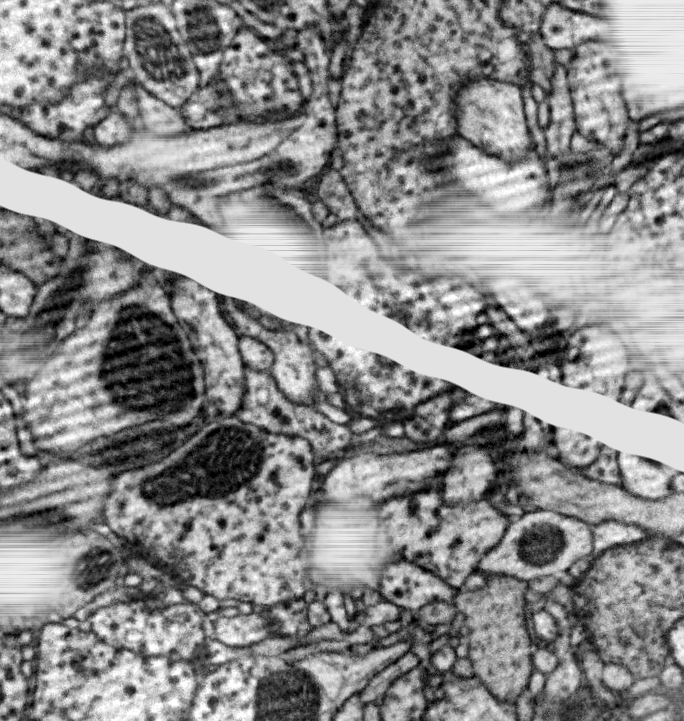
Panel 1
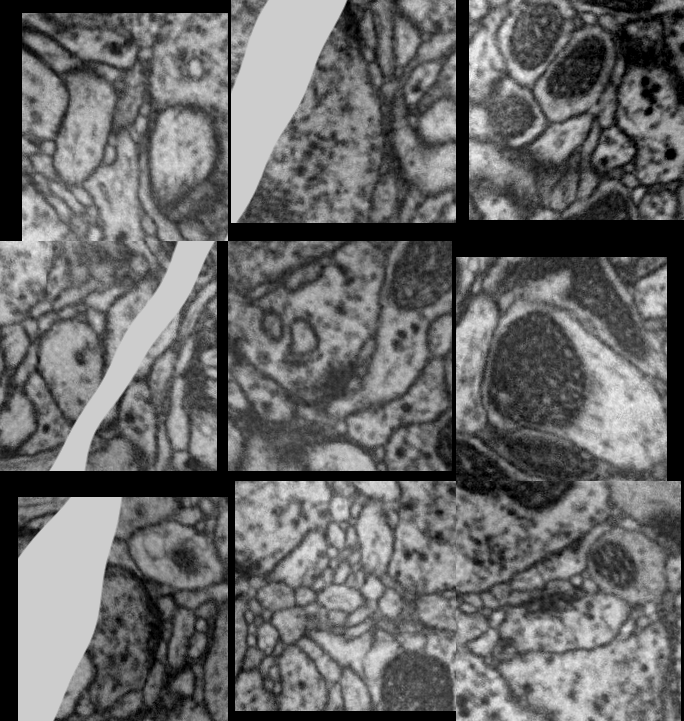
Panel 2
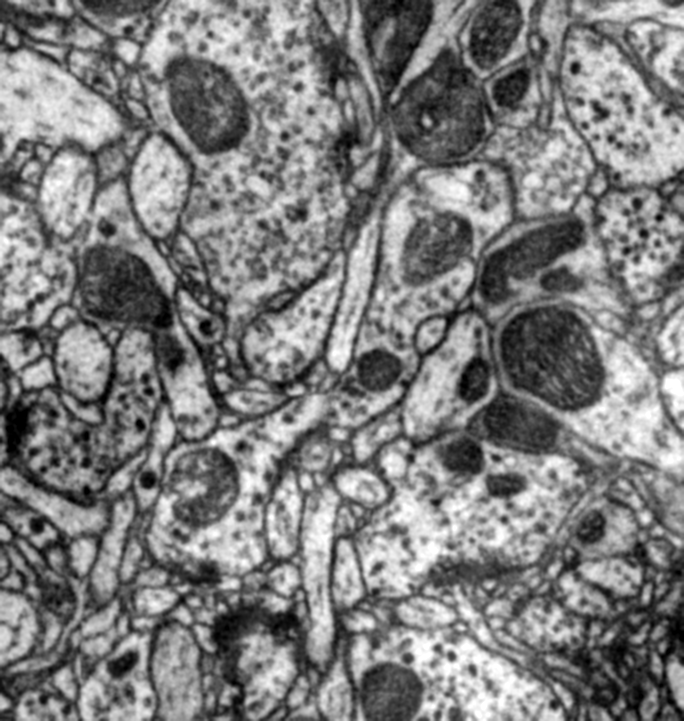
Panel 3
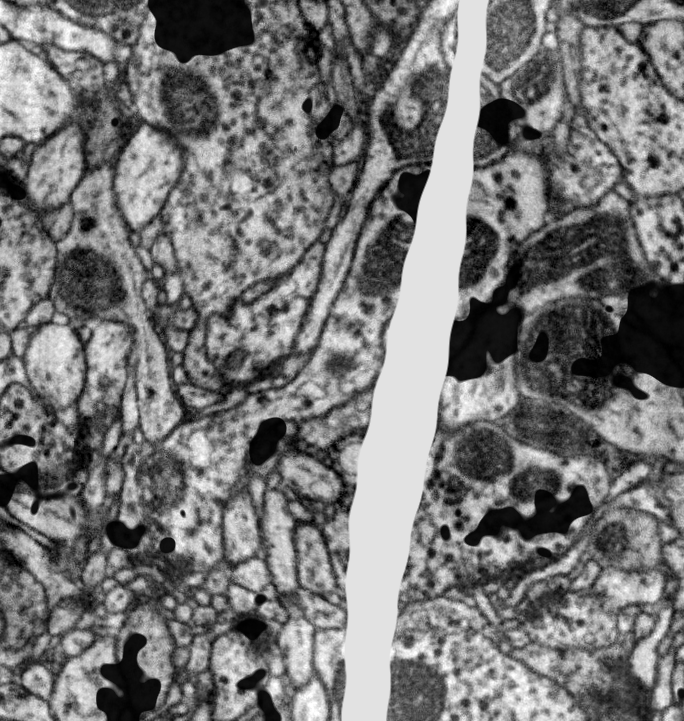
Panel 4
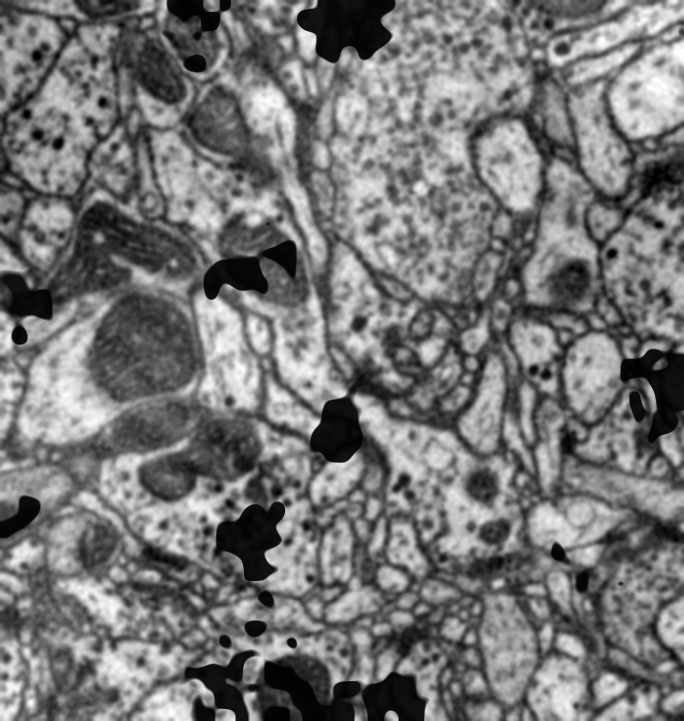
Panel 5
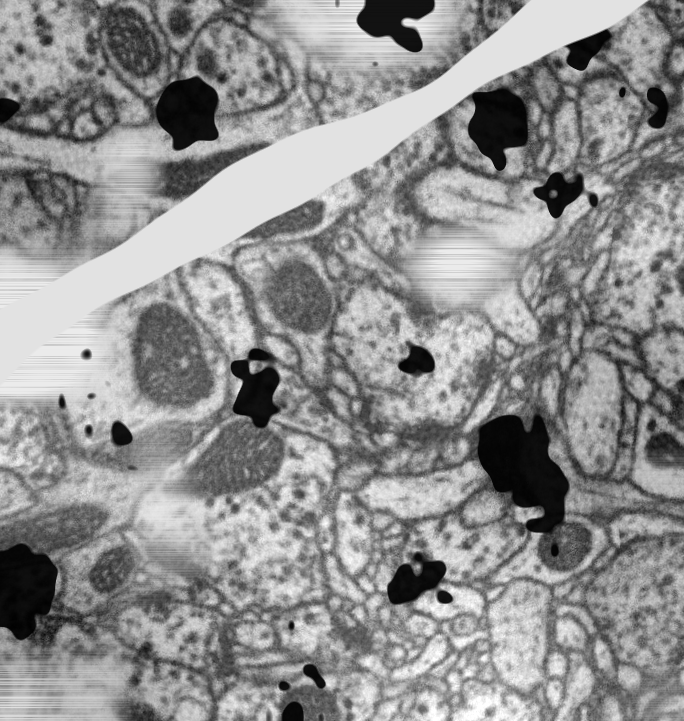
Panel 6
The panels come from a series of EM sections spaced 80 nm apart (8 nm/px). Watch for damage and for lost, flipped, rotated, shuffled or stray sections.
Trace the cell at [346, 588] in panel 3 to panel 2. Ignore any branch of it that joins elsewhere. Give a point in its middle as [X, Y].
[375, 540]

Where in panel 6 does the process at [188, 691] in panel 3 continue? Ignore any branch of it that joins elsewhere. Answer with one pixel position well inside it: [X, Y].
[518, 620]

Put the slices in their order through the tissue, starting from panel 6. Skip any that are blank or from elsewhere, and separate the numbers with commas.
6, 1, 2, 5, 4, 3

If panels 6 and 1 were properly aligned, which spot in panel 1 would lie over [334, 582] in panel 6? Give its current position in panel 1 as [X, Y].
[312, 572]

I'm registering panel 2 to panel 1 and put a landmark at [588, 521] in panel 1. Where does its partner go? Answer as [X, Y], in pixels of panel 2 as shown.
[136, 532]

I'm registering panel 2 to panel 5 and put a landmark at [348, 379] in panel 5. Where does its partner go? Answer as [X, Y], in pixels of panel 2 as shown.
[352, 379]

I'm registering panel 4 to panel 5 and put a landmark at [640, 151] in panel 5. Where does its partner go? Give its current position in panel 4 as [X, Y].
[26, 149]

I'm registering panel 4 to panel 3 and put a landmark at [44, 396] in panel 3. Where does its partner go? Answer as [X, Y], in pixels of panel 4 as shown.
[11, 392]

